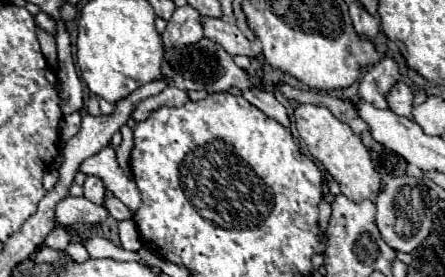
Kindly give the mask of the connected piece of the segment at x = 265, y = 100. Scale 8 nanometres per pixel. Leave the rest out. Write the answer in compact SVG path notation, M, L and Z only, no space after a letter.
M203 37L195 45L165 49L165 53L163 53L163 65L161 65L161 79L163 81L169 81L169 85L175 85L177 89L183 89L183 91L219 93L219 91L227 91L227 89L235 87L235 89L241 91L241 95L251 105L255 105L257 109L261 109L263 113L267 113L269 117L273 117L281 125L285 125L285 127L291 125L291 119L287 115L287 109L275 99L275 95L271 95L271 93L255 87L249 81L247 73L233 63L233 57L225 49L221 49L221 45L217 45L217 41L209 41L207 37Z

